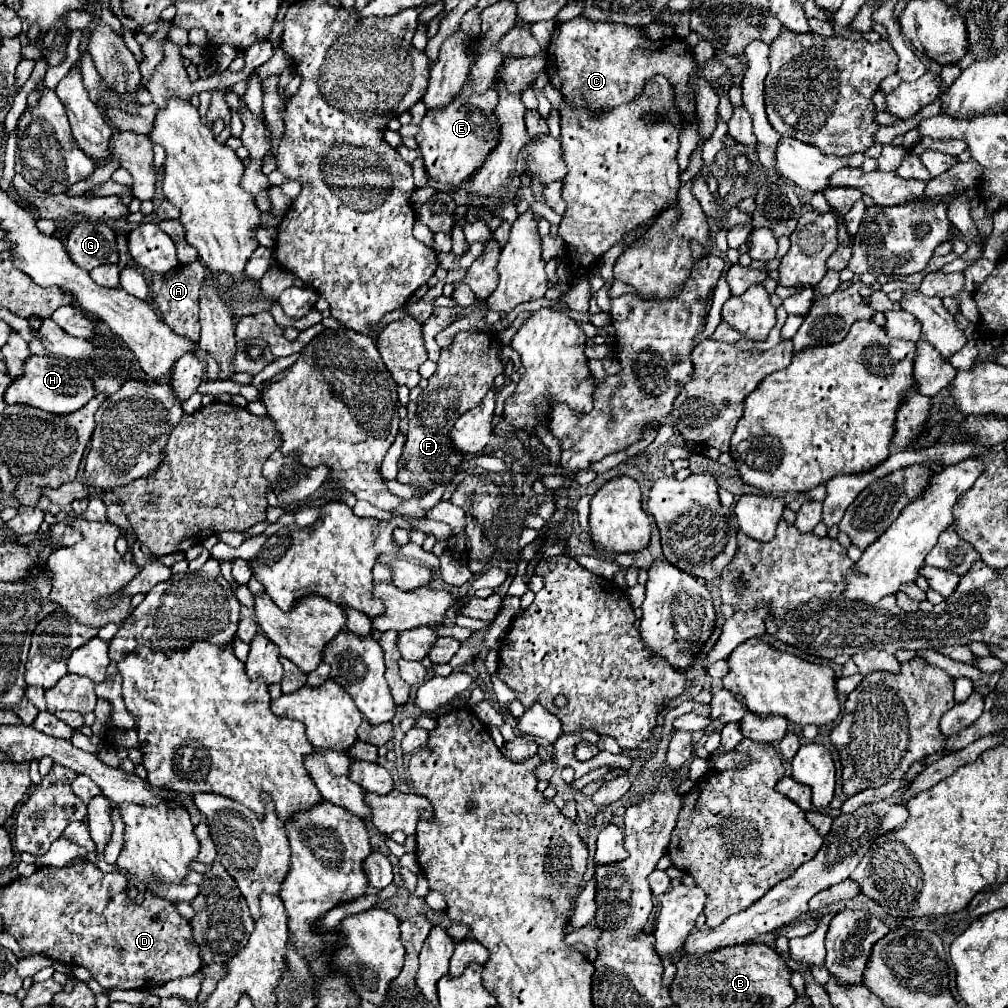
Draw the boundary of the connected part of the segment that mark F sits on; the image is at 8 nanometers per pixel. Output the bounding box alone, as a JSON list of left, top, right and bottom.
[398,332,504,494]

